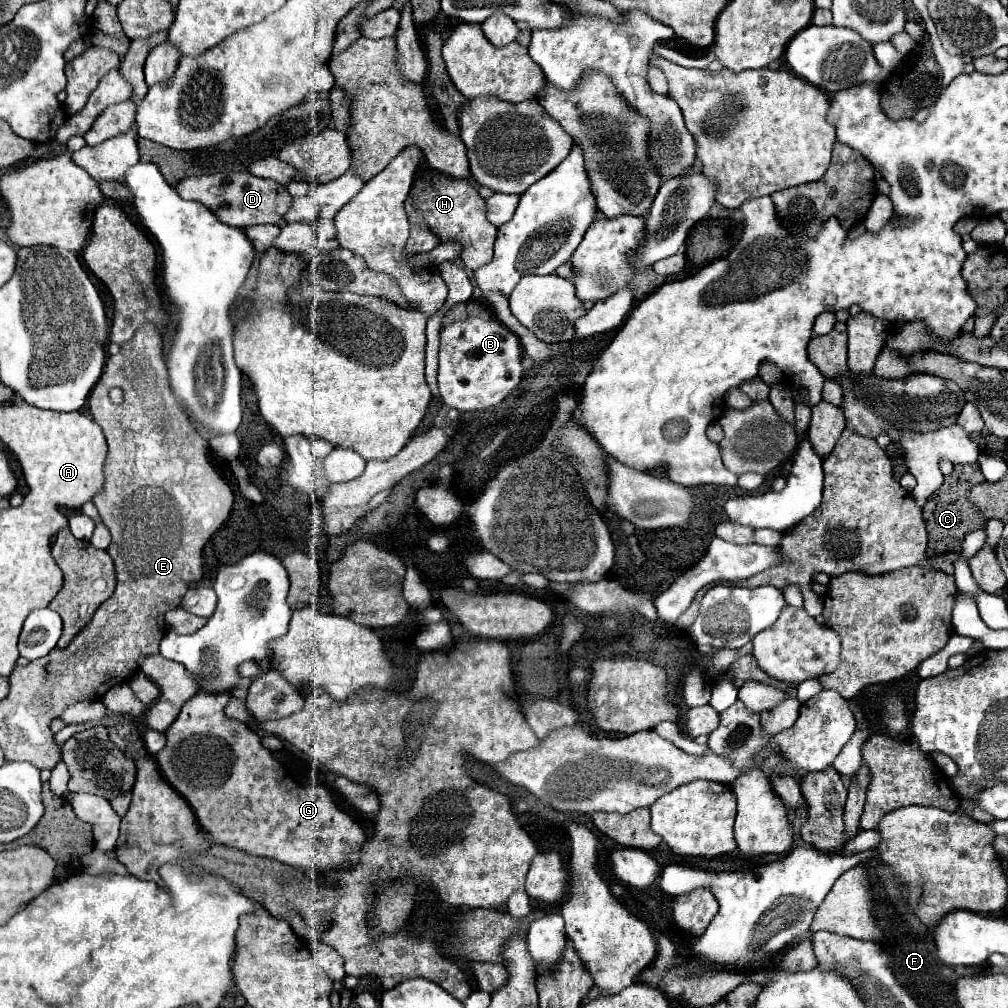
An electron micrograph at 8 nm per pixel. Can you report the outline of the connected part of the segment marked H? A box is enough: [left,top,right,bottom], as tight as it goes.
[405,172,497,270]

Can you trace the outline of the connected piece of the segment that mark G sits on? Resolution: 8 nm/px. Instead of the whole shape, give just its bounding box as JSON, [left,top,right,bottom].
[155,690,365,870]

